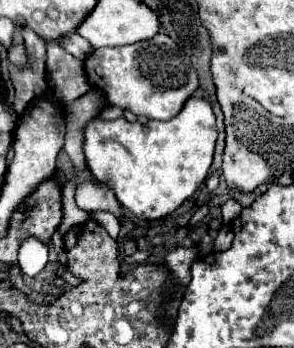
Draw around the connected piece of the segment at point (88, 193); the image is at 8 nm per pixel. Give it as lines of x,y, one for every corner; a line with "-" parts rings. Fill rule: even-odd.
96,179
82,181
78,185
78,189
76,189
76,205
80,209
88,211
88,213
94,213
94,211
110,211
118,219
122,217
120,203
112,195
112,189
106,183
100,183

